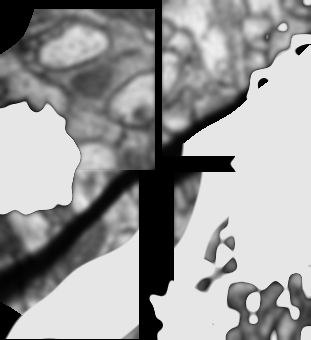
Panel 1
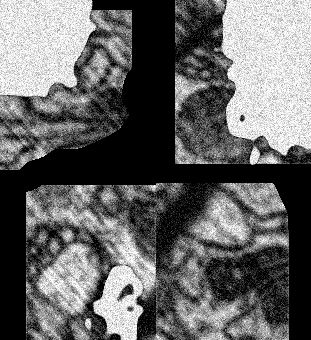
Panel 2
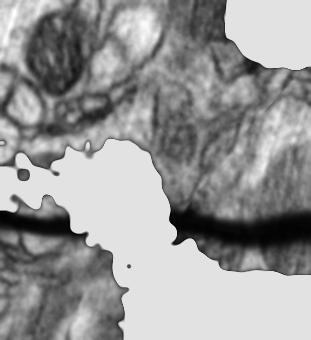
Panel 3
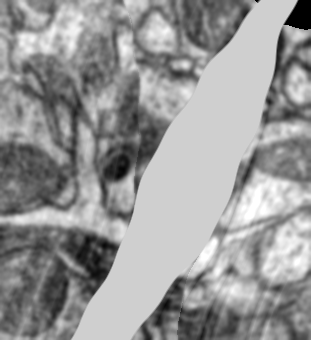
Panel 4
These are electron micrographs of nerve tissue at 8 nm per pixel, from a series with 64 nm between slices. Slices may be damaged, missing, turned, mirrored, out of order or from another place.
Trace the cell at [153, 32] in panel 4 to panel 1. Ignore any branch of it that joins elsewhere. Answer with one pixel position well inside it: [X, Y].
[30, 225]

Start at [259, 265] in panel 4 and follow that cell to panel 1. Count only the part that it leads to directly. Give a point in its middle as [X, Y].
[77, 47]

